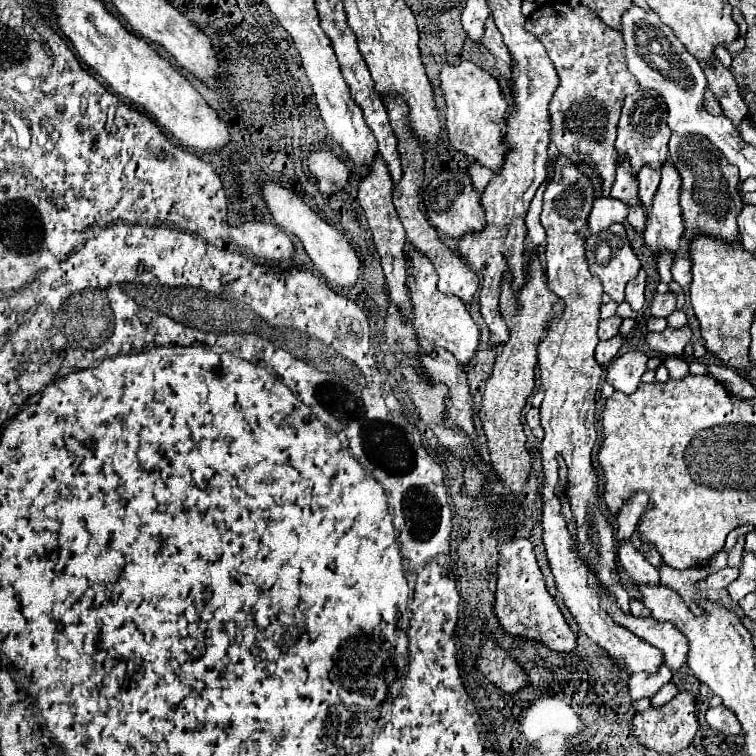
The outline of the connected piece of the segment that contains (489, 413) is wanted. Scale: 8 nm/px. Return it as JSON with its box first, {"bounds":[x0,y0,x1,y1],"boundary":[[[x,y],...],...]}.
{"bounds":[481,254,563,492],"boundary":[[[533,254],[533,258],[531,258],[527,274],[529,274],[529,280],[519,290],[519,302],[515,302],[513,292],[509,290],[511,288],[509,282],[503,282],[501,316],[507,322],[511,338],[503,346],[503,350],[495,362],[493,374],[487,380],[485,394],[483,394],[483,414],[481,414],[483,430],[489,440],[491,462],[495,466],[495,470],[501,474],[501,480],[505,482],[505,486],[513,492],[519,492],[525,486],[527,476],[531,472],[531,460],[529,460],[529,452],[525,448],[525,432],[523,432],[519,418],[521,418],[521,410],[533,390],[533,384],[535,384],[533,376],[535,376],[535,364],[537,364],[537,346],[539,346],[541,338],[545,336],[547,322],[553,316],[559,316],[563,312],[563,300],[557,300],[555,294],[549,292],[537,254]]]}

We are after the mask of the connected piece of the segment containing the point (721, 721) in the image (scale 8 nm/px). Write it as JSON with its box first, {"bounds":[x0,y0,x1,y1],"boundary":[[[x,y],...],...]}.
{"bounds":[707,706,741,734],"boundary":[[[725,706],[709,708],[707,710],[707,722],[713,730],[725,732],[725,734],[739,734],[741,732],[741,724],[739,724],[737,716],[731,710],[727,710]]]}

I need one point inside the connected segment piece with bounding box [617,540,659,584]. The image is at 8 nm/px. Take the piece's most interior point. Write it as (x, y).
(630, 558)

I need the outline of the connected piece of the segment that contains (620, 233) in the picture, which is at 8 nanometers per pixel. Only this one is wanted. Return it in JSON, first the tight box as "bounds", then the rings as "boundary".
{"bounds":[585,224,641,304],"boundary":[[[613,224],[609,226],[607,230],[603,230],[601,234],[597,236],[589,236],[585,240],[585,256],[587,256],[587,264],[589,264],[589,270],[591,274],[595,274],[601,284],[603,284],[603,292],[611,296],[611,300],[615,300],[617,304],[623,302],[625,298],[625,284],[629,280],[633,280],[641,268],[637,256],[633,254],[631,246],[629,246],[629,240],[627,240],[627,234],[625,234],[625,228],[621,224]]]}

